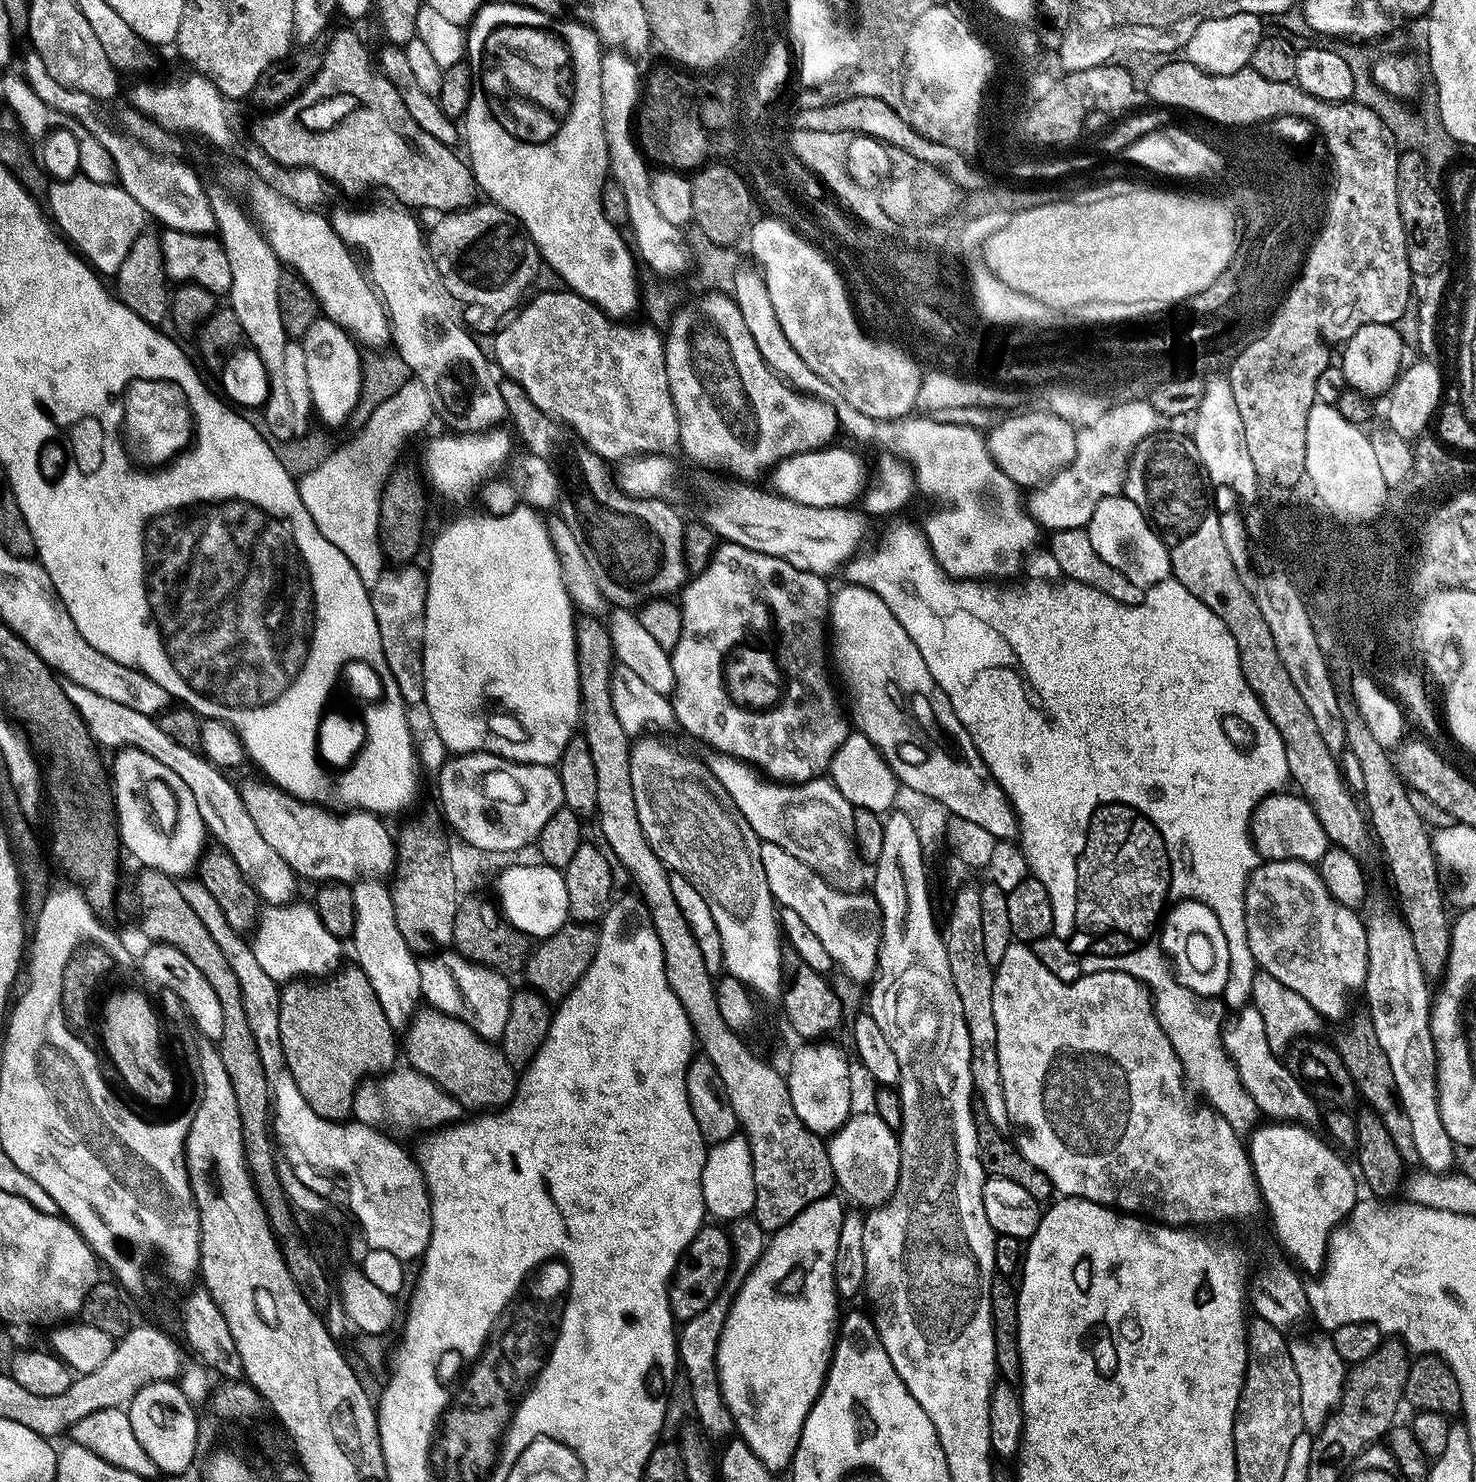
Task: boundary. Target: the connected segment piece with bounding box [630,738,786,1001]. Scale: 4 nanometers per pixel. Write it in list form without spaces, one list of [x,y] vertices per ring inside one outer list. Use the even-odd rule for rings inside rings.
[[[644,738],[639,741],[631,749],[630,777],[633,782],[634,799],[637,803],[638,817],[642,824],[642,830],[645,831],[646,840],[654,850],[654,854],[663,862],[668,871],[682,878],[686,878],[686,882],[690,882],[690,886],[694,886],[694,890],[698,890],[698,894],[702,894],[702,898],[706,898],[706,906],[710,906],[710,914],[714,914],[714,926],[718,926],[718,934],[722,938],[722,946],[724,947],[724,966],[727,975],[738,978],[738,982],[742,982],[757,997],[761,996],[764,1000],[781,999],[786,983],[786,960],[780,956],[780,940],[782,944],[782,926],[778,921],[778,905],[775,898],[771,894],[770,885],[766,878],[766,866],[762,862],[762,850],[760,835],[753,830],[750,822],[746,822],[743,814],[737,810],[736,805],[728,799],[724,788],[718,783],[715,776],[712,775],[707,763],[699,764],[696,760],[691,760],[688,756],[679,756],[674,749],[668,744],[663,744],[660,740],[648,740]]]

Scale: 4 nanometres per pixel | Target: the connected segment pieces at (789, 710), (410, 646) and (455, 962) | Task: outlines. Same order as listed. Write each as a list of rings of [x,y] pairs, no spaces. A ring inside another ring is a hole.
[[[725,542],[717,547],[705,568],[708,569],[701,576],[693,575],[689,579],[688,587],[682,593],[682,603],[679,607],[684,629],[676,648],[670,652],[676,679],[675,693],[670,701],[676,712],[679,727],[681,729],[684,727],[698,739],[705,740],[710,747],[716,748],[712,750],[717,753],[734,756],[738,760],[755,766],[765,777],[771,778],[773,781],[786,784],[805,784],[808,780],[823,777],[831,769],[832,761],[835,760],[838,750],[850,735],[850,720],[846,715],[845,705],[843,708],[839,698],[836,697],[837,685],[834,683],[834,676],[830,671],[830,652],[826,647],[826,641],[830,636],[828,619],[833,597],[833,593],[828,592],[829,581],[823,576],[796,570],[790,562]]]
[[[406,565],[387,571],[371,591],[375,618],[382,634],[383,653],[404,703],[421,707],[425,700],[425,614],[428,601],[428,575],[420,566]]]
[[[444,950],[421,961],[420,977],[421,997],[433,1011],[458,1018],[466,1008],[474,1015],[470,1018],[473,1028],[484,1040],[495,1044],[502,1040],[514,1007],[511,981],[505,975],[476,965],[455,950]]]

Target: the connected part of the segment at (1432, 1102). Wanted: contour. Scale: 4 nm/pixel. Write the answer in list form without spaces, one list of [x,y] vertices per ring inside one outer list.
[[[1380,904],[1374,905],[1368,916],[1366,914],[1367,946],[1370,949],[1368,962],[1367,984],[1364,987],[1364,999],[1368,1004],[1368,1020],[1373,1024],[1384,1049],[1397,1086],[1397,1092],[1406,1114],[1410,1118],[1414,1133],[1414,1142],[1418,1150],[1421,1167],[1425,1171],[1445,1175],[1456,1164],[1458,1152],[1456,1145],[1446,1133],[1442,1122],[1439,1089],[1439,1060],[1436,1054],[1436,1044],[1433,1042],[1431,1025],[1432,990],[1428,988],[1428,977],[1422,970],[1421,960],[1418,958],[1417,947],[1407,923],[1399,913],[1390,912],[1389,908]]]

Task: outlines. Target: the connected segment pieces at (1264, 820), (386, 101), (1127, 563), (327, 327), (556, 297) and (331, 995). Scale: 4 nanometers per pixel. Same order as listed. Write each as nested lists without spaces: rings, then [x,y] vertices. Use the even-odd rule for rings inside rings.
[[[1277,794],[1266,798],[1256,807],[1252,816],[1252,844],[1256,855],[1264,862],[1302,862],[1313,866],[1319,865],[1327,852],[1330,841],[1318,814],[1309,806],[1307,800],[1299,794]]]
[[[340,32],[324,52],[324,65],[314,82],[282,108],[256,124],[255,143],[284,168],[312,168],[329,185],[337,184],[348,196],[364,196],[371,188],[385,188],[408,210],[429,208],[435,214],[462,212],[477,203],[478,189],[472,169],[455,156],[449,145],[430,138],[404,105],[398,89],[372,69],[372,56],[356,32]]]
[[[1121,494],[1101,502],[1094,510],[1087,532],[1102,561],[1120,571],[1137,586],[1149,589],[1153,584],[1161,584],[1172,576],[1168,547],[1160,539],[1160,533],[1153,529],[1143,510],[1130,502],[1127,496]]]
[[[327,318],[317,320],[302,343],[307,357],[315,415],[325,424],[325,429],[340,428],[361,407],[365,363],[360,358],[361,349],[348,333]]]
[[[571,290],[541,292],[536,298],[537,300],[532,301],[529,299],[519,309],[515,319],[505,323],[495,333],[496,354],[494,353],[494,360],[500,364],[505,377],[515,382],[518,386],[522,386],[522,390],[526,390],[526,394],[534,402],[534,406],[538,406],[540,410],[548,416],[553,416],[561,424],[568,425],[582,443],[592,452],[602,457],[605,462],[613,462],[612,460],[624,462],[633,457],[666,454],[671,451],[670,448],[672,447],[675,449],[680,442],[680,423],[678,422],[678,410],[674,406],[674,394],[670,390],[670,374],[666,370],[665,337],[652,326],[636,329],[627,328],[624,325],[627,323],[617,322],[613,317],[607,316],[598,306],[594,306],[589,300],[582,298],[577,292]]]
[[[359,967],[342,970],[327,982],[314,987],[310,982],[293,982],[281,989],[280,1038],[285,1054],[287,1071],[295,1080],[310,1108],[328,1121],[345,1123],[352,1115],[357,1090],[369,1078],[380,1078],[397,1067],[397,1029],[390,1026],[374,986],[365,980]]]

